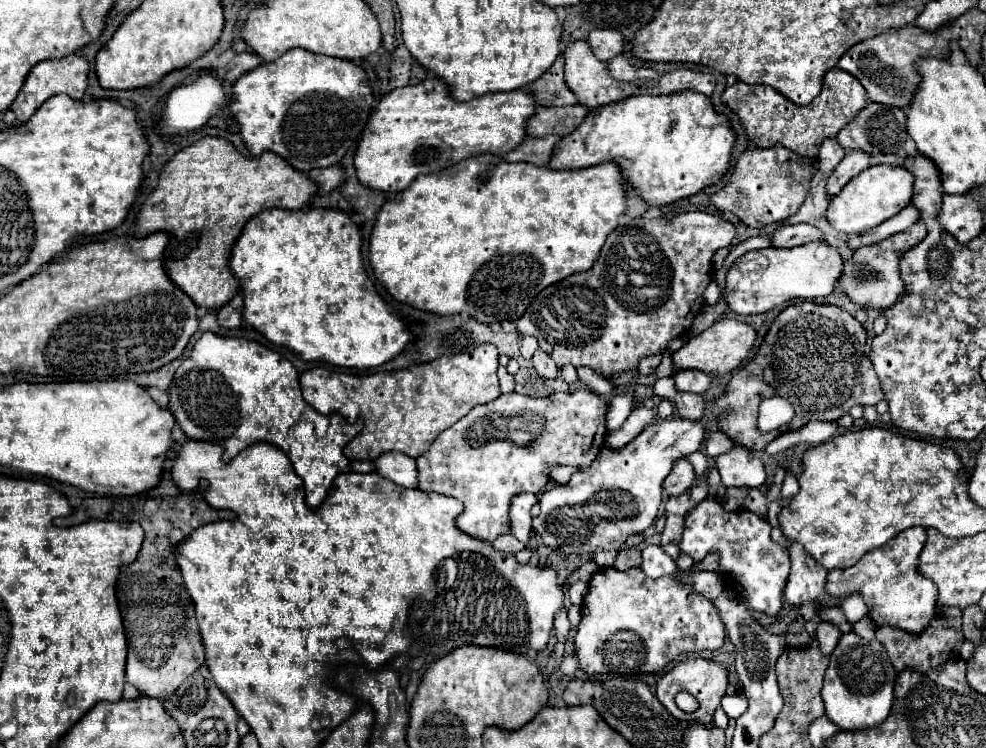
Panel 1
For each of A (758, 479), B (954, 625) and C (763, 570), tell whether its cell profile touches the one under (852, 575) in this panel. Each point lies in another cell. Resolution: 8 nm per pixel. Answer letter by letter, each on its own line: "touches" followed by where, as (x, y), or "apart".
A: apart
B: touches (909, 632)
C: apart

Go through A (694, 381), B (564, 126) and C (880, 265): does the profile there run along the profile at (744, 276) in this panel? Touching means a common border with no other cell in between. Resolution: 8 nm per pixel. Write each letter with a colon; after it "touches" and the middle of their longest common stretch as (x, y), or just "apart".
A: apart
B: apart
C: touches (842, 272)

